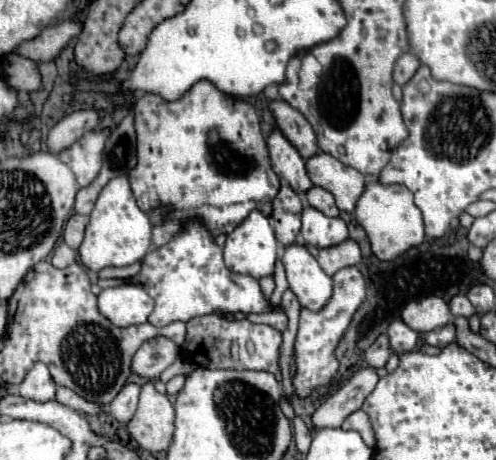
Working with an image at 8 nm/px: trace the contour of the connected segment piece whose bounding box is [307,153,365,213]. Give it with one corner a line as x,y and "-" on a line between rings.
319,153
307,159
307,173
313,185
319,185
333,193
339,211
353,213
357,199
365,191
365,177
357,169
341,163
327,153

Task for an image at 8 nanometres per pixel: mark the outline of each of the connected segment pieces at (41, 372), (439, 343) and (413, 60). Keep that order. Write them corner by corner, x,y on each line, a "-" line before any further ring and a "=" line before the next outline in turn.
35,363
19,385
19,395
33,401
51,401
55,397
55,381
45,363
=
449,323
441,329
435,329
435,331
429,331
425,333
425,343
427,345
435,345
435,347
447,347
449,343
455,341
455,327
=
403,53
397,63
395,63
395,71
393,71
393,81
399,83
399,85
405,85
413,73
417,71
419,67
419,59
413,55
413,53

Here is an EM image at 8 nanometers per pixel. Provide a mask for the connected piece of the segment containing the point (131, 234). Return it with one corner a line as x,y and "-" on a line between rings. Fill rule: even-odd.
115,177
99,193
99,199
91,211
91,221
85,231
85,239
79,247
81,263
91,271
105,267
127,267
141,261
151,247
151,221
137,207
127,177

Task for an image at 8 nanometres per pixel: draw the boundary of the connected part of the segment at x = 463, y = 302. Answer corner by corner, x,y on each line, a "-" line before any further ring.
461,293
455,295
455,297
451,297
451,301
449,301
449,309
451,309
453,315
463,315
463,317
471,317
471,315
475,313
471,301
469,301
465,295
461,295

